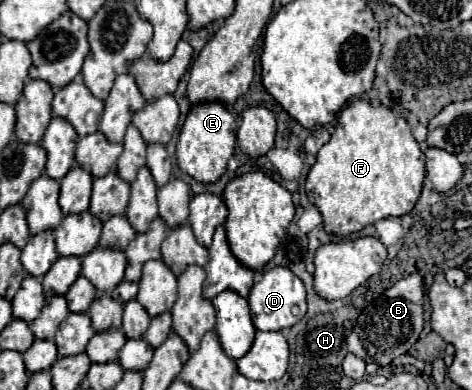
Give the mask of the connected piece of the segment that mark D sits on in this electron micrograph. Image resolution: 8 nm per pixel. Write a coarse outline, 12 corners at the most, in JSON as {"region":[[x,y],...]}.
{"region":[[286,266],[264,272],[248,296],[258,330],[306,314],[304,282]]}

